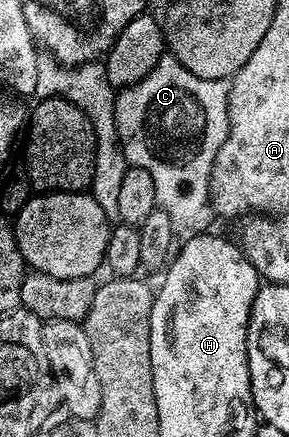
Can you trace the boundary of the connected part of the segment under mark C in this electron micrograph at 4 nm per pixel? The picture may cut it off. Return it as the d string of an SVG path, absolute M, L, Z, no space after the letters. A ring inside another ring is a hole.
M169 55L159 57L158 62L136 84L125 86L117 94L115 125L126 162L129 166L135 165L152 175L152 183L156 183L158 208L168 211L174 233L194 233L194 229L199 229L201 233L207 232L204 226L186 221L186 185L198 185L198 181L202 181L202 185L210 185L210 180L206 178L206 173L202 173L202 169L212 171L216 155L230 129L227 107L229 98L229 80L194 78L192 71L185 69L175 57Z

